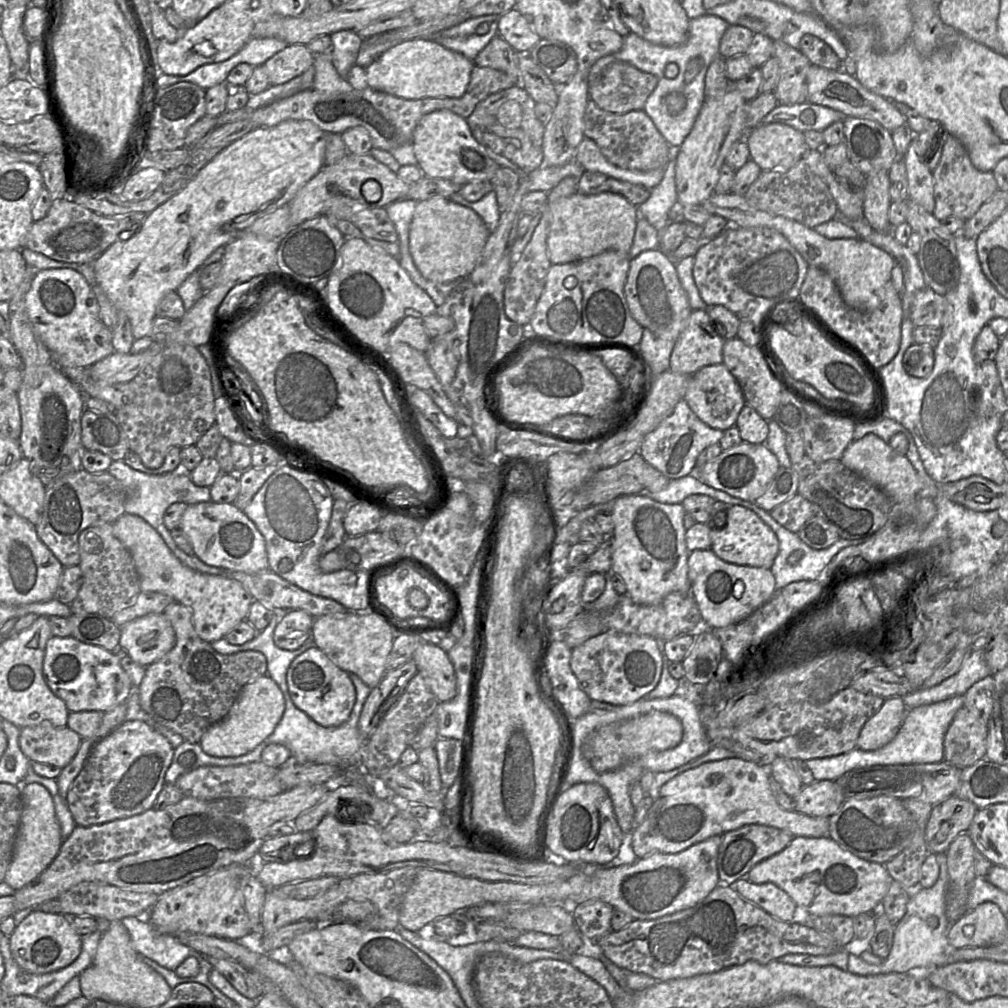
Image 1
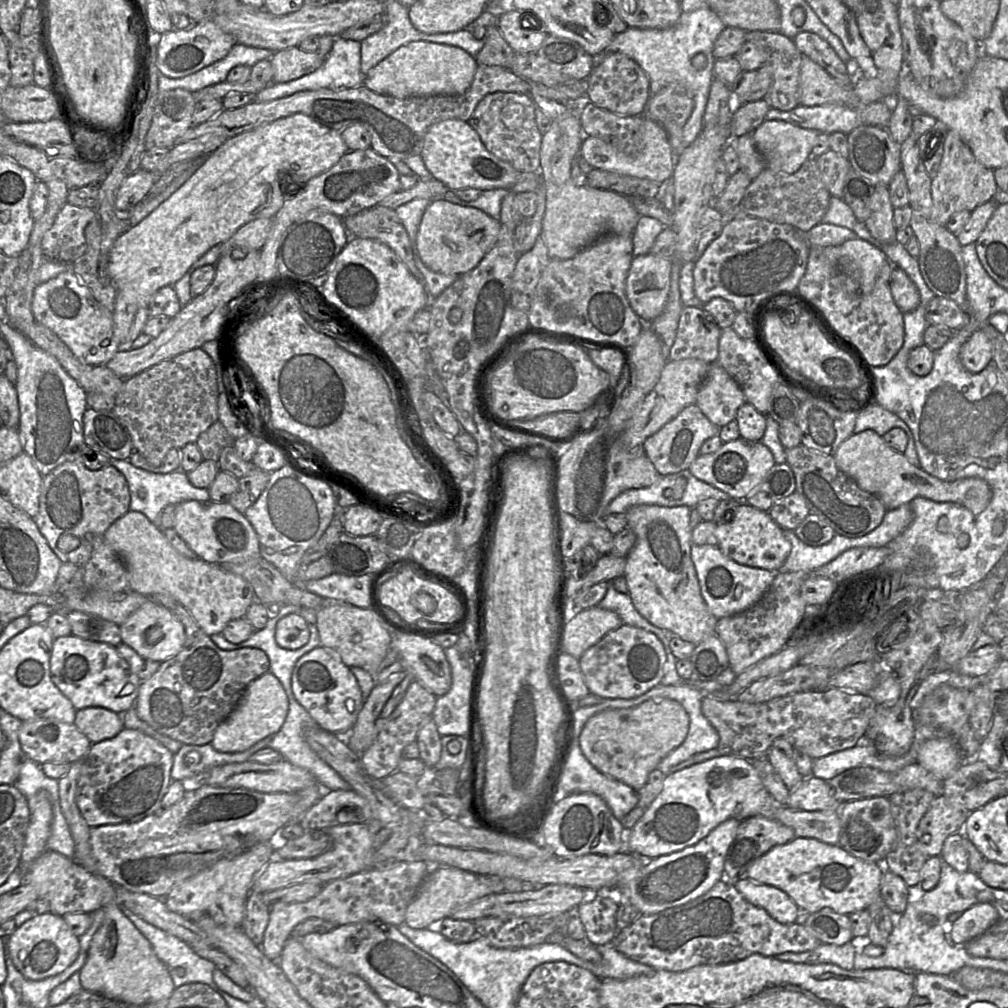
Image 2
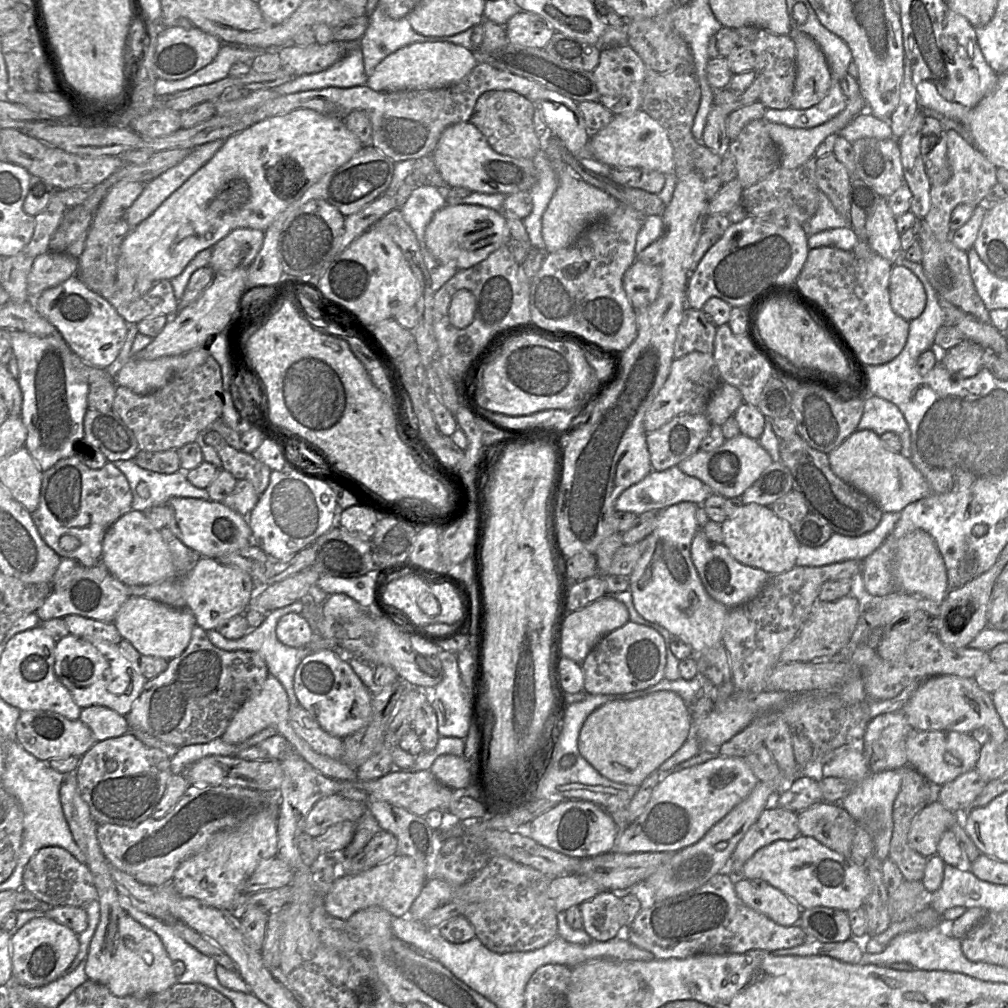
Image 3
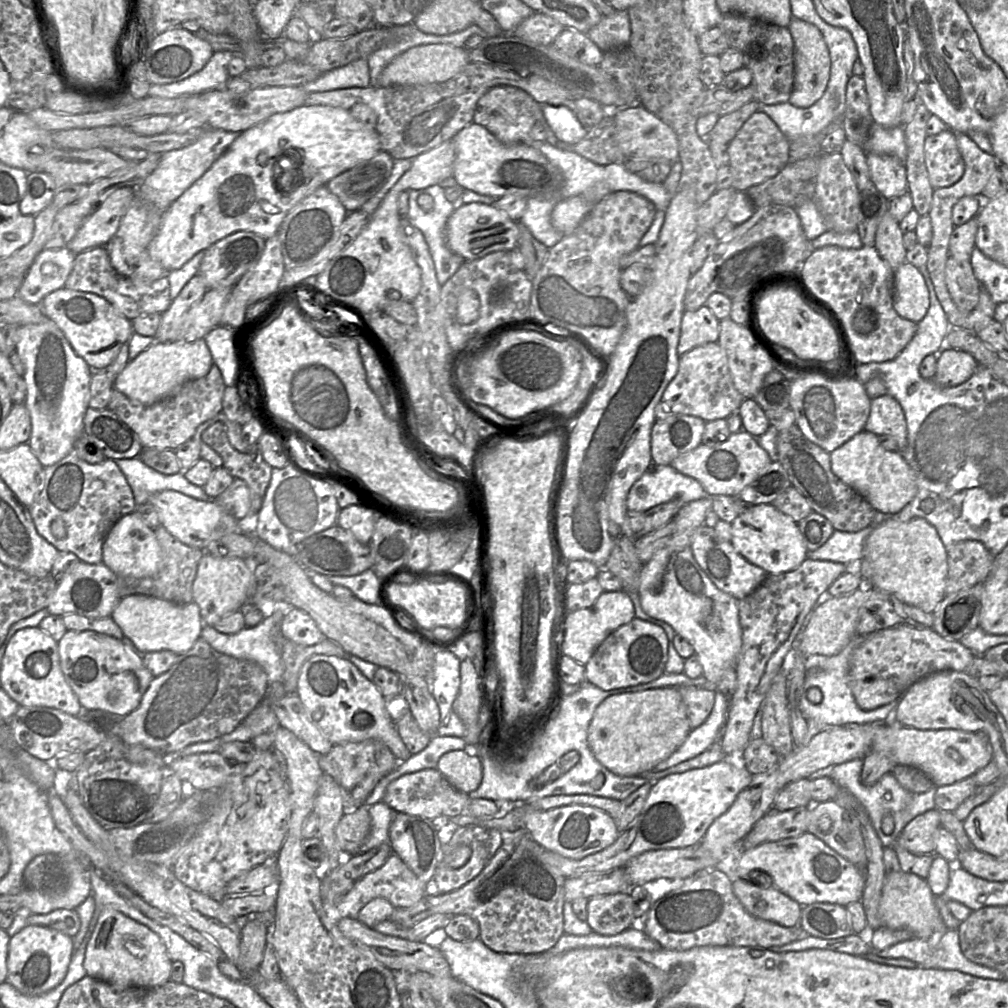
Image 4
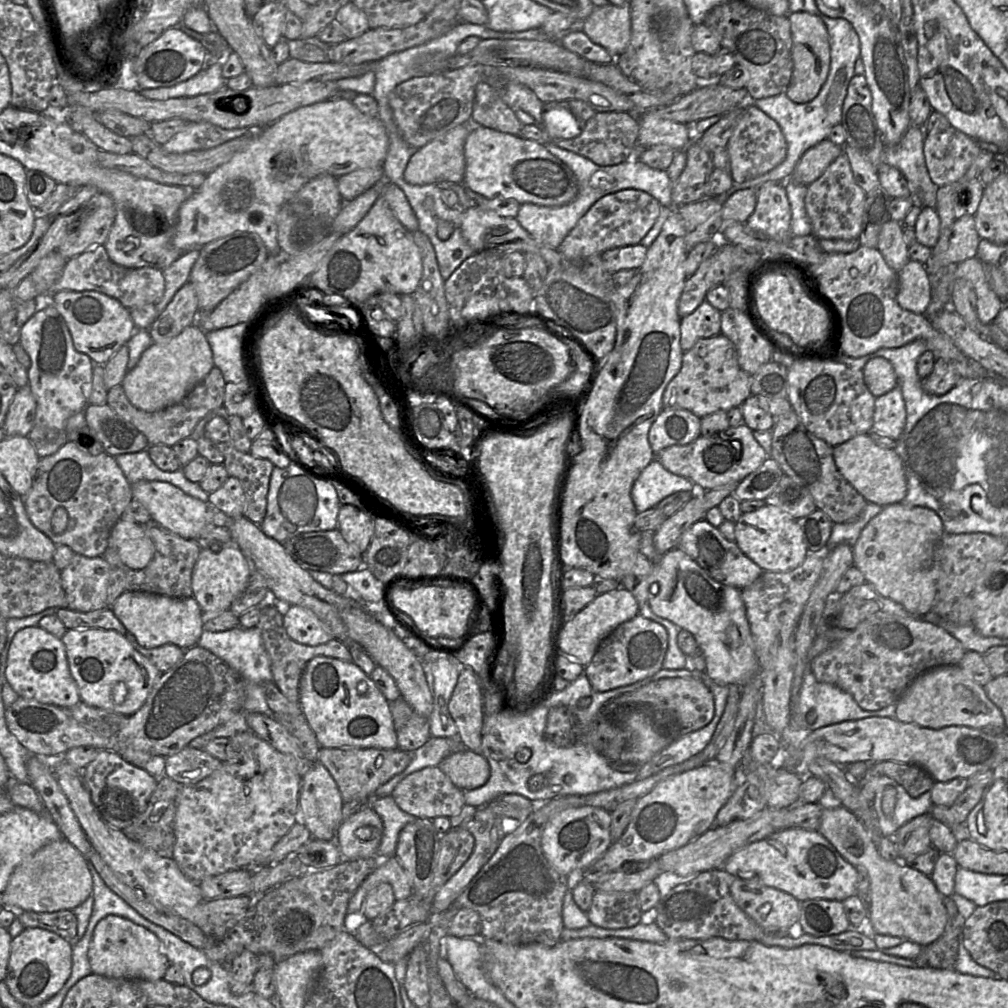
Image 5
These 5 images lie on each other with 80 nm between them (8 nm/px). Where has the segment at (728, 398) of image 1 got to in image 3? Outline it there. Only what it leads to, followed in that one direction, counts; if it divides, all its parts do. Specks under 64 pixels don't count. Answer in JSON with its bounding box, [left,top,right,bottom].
[706,382,742,426]

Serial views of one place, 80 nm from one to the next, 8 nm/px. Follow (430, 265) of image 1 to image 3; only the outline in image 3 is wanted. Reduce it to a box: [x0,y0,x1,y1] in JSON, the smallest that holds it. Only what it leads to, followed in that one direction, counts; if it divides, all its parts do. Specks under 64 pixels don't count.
[425,204,510,270]

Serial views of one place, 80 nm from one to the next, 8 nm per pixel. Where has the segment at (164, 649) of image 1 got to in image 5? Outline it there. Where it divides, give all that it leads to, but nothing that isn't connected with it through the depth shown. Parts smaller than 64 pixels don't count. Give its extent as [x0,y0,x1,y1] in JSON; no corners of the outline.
[110,591,203,650]

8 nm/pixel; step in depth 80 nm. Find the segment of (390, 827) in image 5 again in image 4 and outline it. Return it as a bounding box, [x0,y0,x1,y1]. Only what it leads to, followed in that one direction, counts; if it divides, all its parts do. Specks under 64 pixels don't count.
[360,801,397,853]

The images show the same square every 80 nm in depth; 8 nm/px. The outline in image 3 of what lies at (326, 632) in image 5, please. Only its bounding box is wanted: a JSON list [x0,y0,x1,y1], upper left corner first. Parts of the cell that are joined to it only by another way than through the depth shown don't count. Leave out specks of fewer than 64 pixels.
[276,612,313,648]

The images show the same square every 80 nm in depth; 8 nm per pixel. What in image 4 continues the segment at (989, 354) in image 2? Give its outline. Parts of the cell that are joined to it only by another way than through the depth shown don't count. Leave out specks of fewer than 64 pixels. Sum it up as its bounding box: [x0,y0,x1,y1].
[933,345,978,387]

